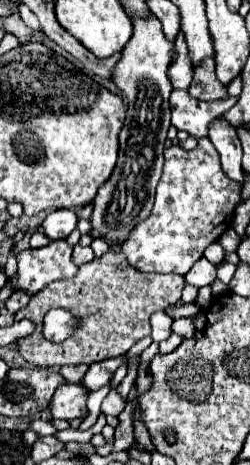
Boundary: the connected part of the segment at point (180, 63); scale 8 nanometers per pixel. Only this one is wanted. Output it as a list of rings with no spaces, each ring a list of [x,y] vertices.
[[[182,33],[174,41],[174,49],[178,51],[178,57],[172,61],[172,65],[168,69],[168,77],[174,87],[188,87],[192,83],[194,69],[192,69],[192,63],[188,61],[188,51],[186,51],[186,43],[184,43]]]

